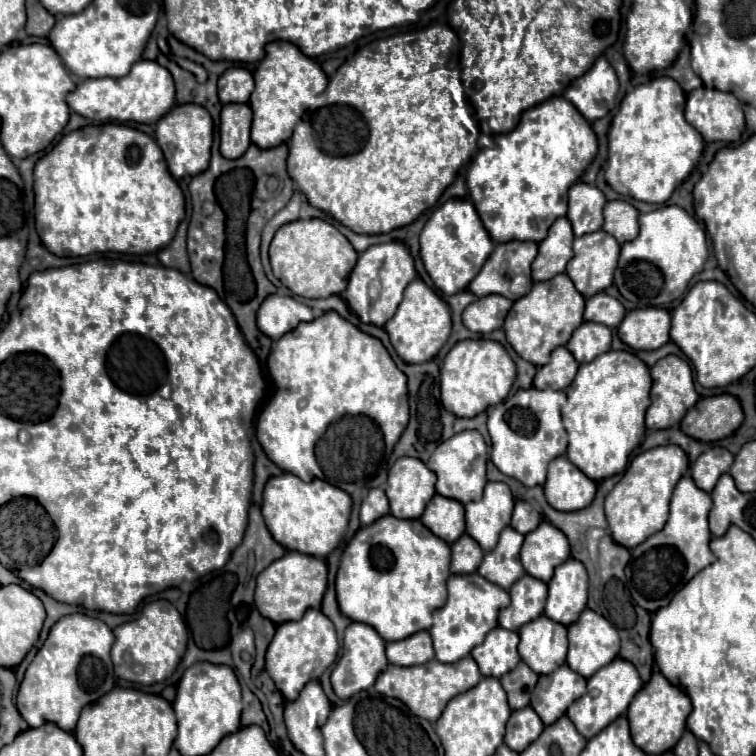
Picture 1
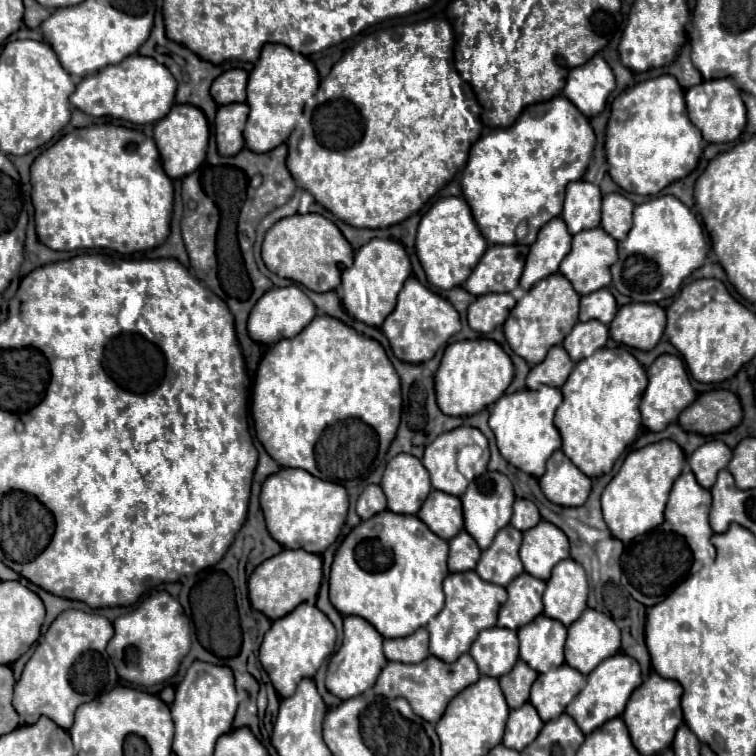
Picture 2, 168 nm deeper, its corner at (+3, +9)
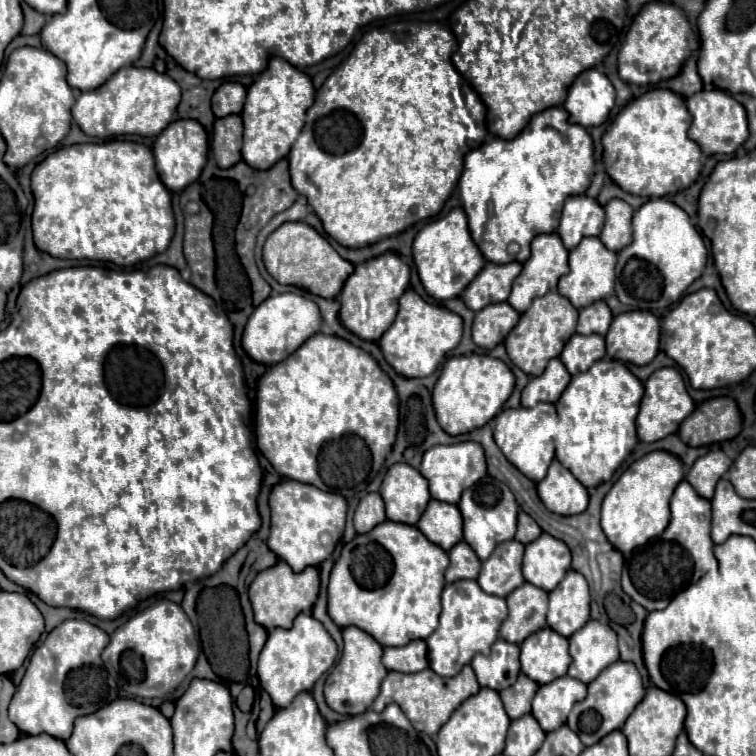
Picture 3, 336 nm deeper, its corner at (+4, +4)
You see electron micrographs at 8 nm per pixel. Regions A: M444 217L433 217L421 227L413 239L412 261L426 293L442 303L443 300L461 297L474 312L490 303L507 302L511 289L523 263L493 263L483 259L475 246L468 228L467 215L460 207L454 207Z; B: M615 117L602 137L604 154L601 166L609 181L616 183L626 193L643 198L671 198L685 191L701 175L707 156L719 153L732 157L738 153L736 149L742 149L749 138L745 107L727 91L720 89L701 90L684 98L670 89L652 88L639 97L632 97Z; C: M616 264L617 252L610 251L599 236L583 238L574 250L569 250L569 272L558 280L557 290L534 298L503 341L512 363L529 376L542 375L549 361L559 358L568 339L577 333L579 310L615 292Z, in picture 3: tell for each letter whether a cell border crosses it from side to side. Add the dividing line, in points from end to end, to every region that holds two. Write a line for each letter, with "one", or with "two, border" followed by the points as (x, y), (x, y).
A: two, border (485, 261), (483, 266), (466, 285), (460, 294), (461, 296)
B: two, border (685, 98), (685, 106), (690, 115), (690, 124), (686, 132), (706, 156)
C: two, border (556, 291), (563, 294), (578, 310)

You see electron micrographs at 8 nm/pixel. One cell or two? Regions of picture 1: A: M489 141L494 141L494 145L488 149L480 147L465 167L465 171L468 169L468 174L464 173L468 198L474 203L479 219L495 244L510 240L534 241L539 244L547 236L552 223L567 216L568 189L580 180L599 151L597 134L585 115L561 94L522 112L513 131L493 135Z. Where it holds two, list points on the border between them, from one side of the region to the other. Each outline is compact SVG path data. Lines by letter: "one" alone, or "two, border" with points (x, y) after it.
A: one

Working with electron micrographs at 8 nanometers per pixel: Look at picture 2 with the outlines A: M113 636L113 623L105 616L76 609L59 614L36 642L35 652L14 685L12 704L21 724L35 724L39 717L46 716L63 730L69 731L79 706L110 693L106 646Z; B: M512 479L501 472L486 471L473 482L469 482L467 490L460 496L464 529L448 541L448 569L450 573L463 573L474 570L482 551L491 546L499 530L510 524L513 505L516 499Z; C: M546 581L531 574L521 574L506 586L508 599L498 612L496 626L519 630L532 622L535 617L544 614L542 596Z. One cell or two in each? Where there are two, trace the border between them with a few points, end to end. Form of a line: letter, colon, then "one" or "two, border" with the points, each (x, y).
A: one
B: two, border (463, 529), (473, 539), (482, 550)
C: one

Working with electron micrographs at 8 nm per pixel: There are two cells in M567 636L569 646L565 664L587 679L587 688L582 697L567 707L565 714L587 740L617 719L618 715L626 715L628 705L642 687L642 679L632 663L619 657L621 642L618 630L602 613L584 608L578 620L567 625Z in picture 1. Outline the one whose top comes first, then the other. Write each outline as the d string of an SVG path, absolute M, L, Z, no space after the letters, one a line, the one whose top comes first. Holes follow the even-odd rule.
M584 608L578 620L567 625L567 636L569 646L565 664L586 679L594 675L598 668L604 667L604 665L610 663L610 660L619 656L621 642L617 628L609 618L605 618L602 613L595 612L592 609Z
M616 656L615 659L610 660L610 663L598 668L598 671L587 679L586 693L574 700L570 707L567 707L565 714L577 727L580 735L583 735L586 740L591 739L602 731L603 727L607 727L609 723L617 719L618 715L626 715L628 705L642 687L640 678L638 670L635 670L632 663Z

